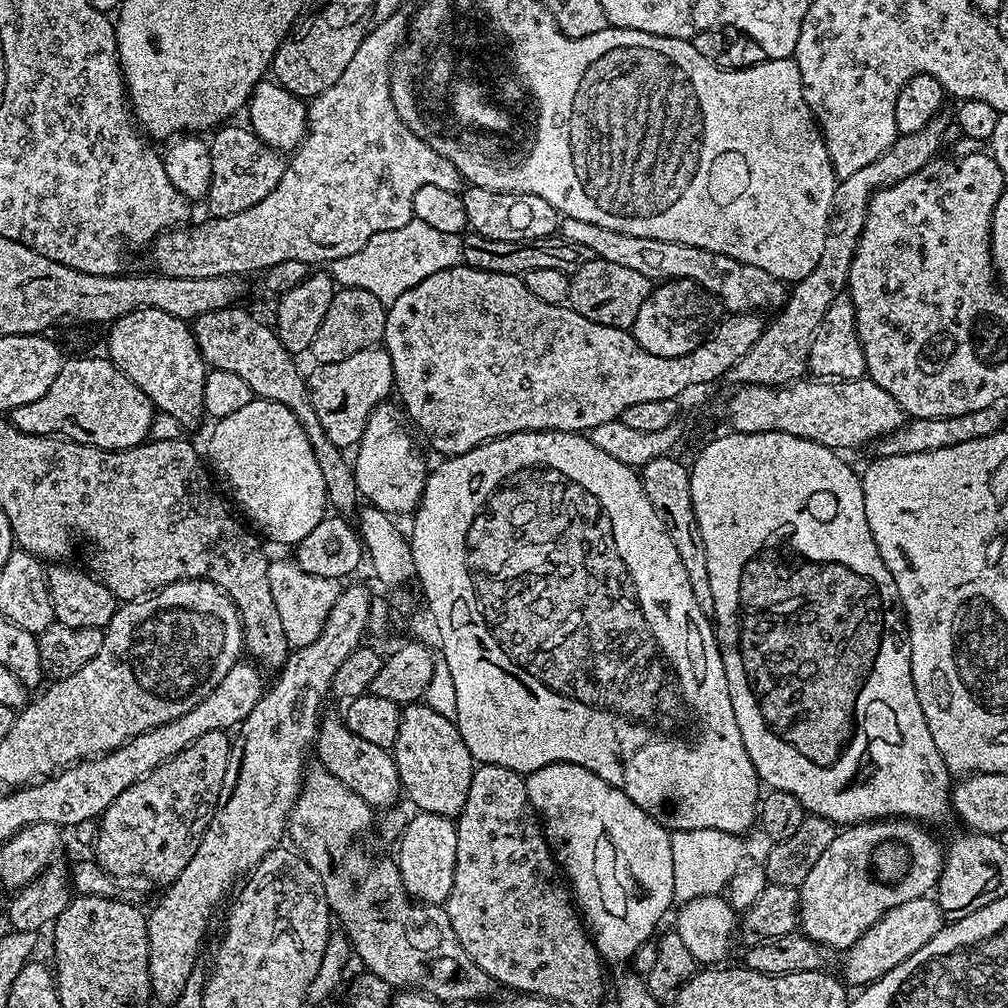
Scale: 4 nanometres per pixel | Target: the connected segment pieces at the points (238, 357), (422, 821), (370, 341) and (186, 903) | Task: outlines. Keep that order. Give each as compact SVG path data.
M233 306L222 310L210 310L191 321L190 327L198 342L198 350L202 354L204 363L208 365L209 369L231 370L233 374L239 374L246 381L246 386L250 386L253 397L278 402L289 408L302 422L310 442L314 446L319 445L320 440L325 439L322 422L318 422L318 414L312 405L312 391L308 389L305 373L300 373L300 368L296 365L297 357L288 352L286 346L282 346L282 342L276 337L275 327L268 325L267 328L258 317L251 316L246 309L240 307Z
M422 811L415 815L413 820L411 817L405 823L404 831L398 837L400 853L395 853L394 859L413 900L421 904L443 905L450 894L450 886L454 886L454 862L458 854L456 820Z
M337 287L334 298L330 298L330 307L326 309L326 318L322 318L322 326L318 326L318 334L314 334L314 342L310 356L316 364L342 362L342 358L350 358L350 354L358 354L358 350L377 347L384 339L388 309L370 290L361 288Z
M352 584L341 591L334 610L330 610L330 618L326 618L326 626L322 626L322 634L310 646L289 651L288 661L278 670L276 682L265 691L264 696L250 710L232 740L230 758L226 762L226 778L222 778L220 802L216 813L206 826L206 834L202 834L202 842L198 842L198 850L194 850L194 858L174 878L172 884L163 889L160 901L153 906L148 918L148 973L151 976L152 994L157 1005L175 1006L186 990L186 982L190 982L193 972L197 971L196 959L200 956L200 947L204 944L204 935L208 932L208 923L212 920L212 911L220 904L220 899L237 884L241 878L247 877L252 869L264 861L264 856L272 852L285 839L288 830L288 815L300 793L300 785L304 783L306 763L304 751L315 745L316 735L320 733L322 711L320 707L324 699L329 699L331 680L347 657L362 644L364 631L370 628L373 593L368 593L364 584Z

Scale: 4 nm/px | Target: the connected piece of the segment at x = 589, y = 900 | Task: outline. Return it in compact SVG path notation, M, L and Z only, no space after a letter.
M554 762L527 773L526 790L542 821L544 839L574 893L597 952L609 965L631 961L638 946L657 935L660 919L674 904L674 857L670 854L669 829L646 814L646 810L634 806L614 784L576 763Z

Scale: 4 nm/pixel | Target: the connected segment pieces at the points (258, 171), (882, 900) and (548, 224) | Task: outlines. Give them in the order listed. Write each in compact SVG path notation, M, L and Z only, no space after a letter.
M236 122L217 127L211 133L208 149L212 163L212 177L206 197L209 217L242 214L242 210L250 210L250 206L262 202L262 198L266 198L266 194L270 194L270 190L282 182L285 157L262 142L251 127L239 128Z
M869 820L867 824L855 824L837 831L834 842L818 858L814 870L806 874L799 891L799 931L808 936L815 944L825 949L846 950L885 916L894 906L922 898L935 889L944 868L945 849L930 833L923 823L914 820Z
M463 189L468 228L482 238L502 238L502 242L515 240L543 240L557 235L562 219L556 208L538 196L522 192L495 192L492 189Z

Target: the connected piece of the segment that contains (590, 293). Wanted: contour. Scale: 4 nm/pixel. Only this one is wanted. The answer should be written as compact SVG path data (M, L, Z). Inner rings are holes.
M595 258L574 272L570 282L568 304L576 313L592 322L598 322L599 325L626 329L631 329L634 318L638 316L639 309L654 287L653 281L644 274Z

